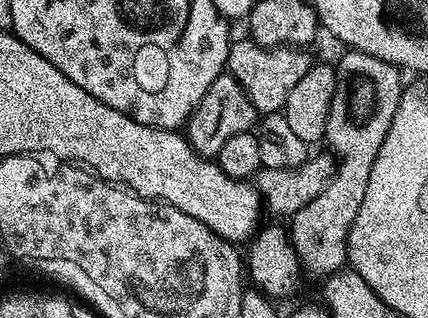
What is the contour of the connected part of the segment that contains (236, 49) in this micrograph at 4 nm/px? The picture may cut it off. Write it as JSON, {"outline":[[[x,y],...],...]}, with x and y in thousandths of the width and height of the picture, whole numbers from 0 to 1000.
{"outline":[[[568,113],[540,135],[533,148],[530,230],[542,233],[565,264],[575,302],[593,327],[593,340],[610,362],[643,358],[661,349],[668,327],[668,302],[678,302],[687,264],[715,239],[715,226],[734,204],[734,182],[720,173],[710,151],[680,145],[605,145],[586,116]]]}

